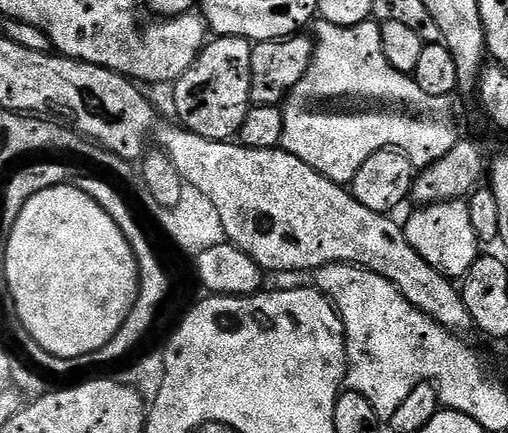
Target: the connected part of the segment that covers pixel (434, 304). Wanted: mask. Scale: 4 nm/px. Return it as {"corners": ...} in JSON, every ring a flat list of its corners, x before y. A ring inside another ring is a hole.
{"corners":[[183,127,160,128,156,132,159,151,174,162,180,179,193,193,214,202,218,215,222,217,225,237,235,244,258,266,272,272,308,272,327,264,356,264,389,280,418,310,428,315,429,321,449,328,449,333,464,334,473,327,470,310,466,310,461,289,451,279,443,276,406,238,403,227,392,221,391,215,366,210,347,187,344,188,333,177,324,176,318,170,306,166,294,154,285,152,283,147,270,150,250,150,239,142,225,142,202,138]]}

